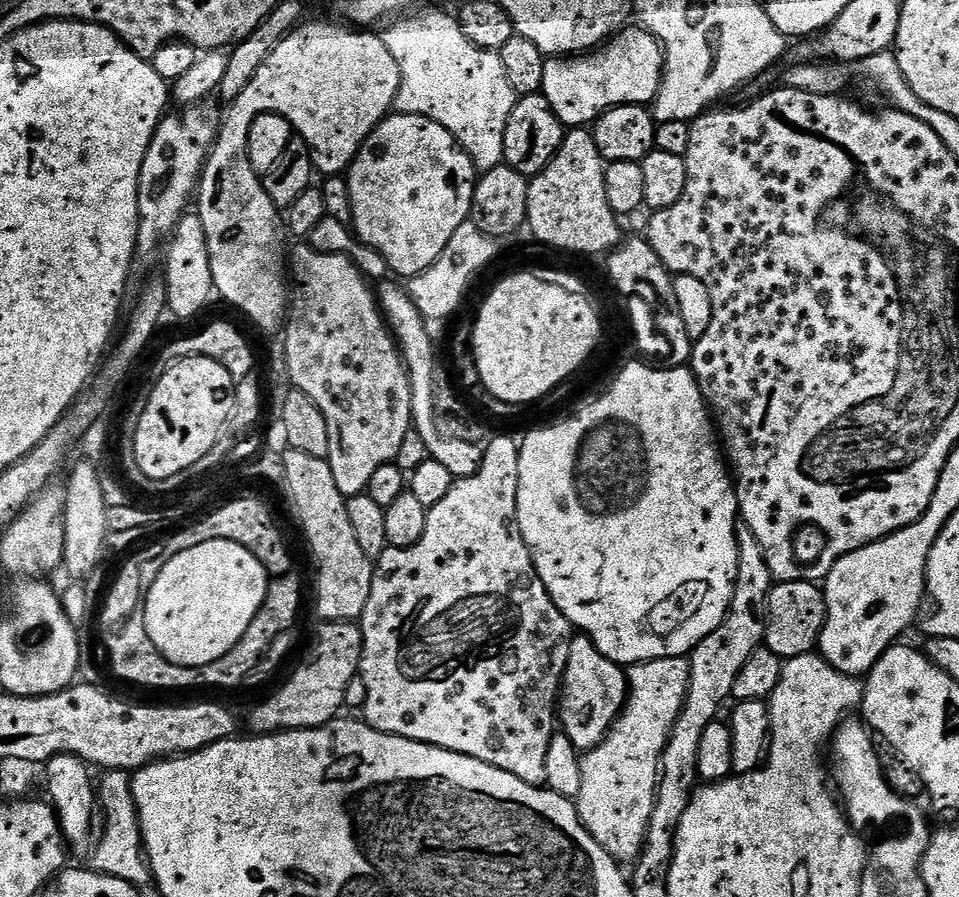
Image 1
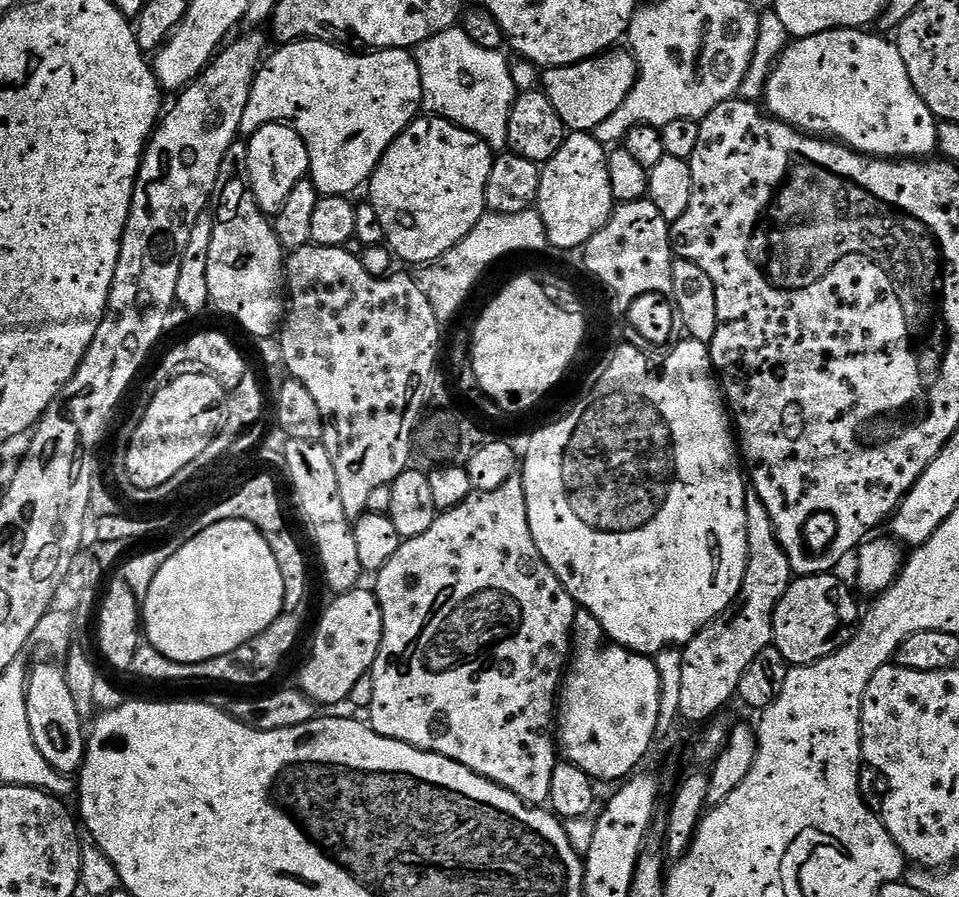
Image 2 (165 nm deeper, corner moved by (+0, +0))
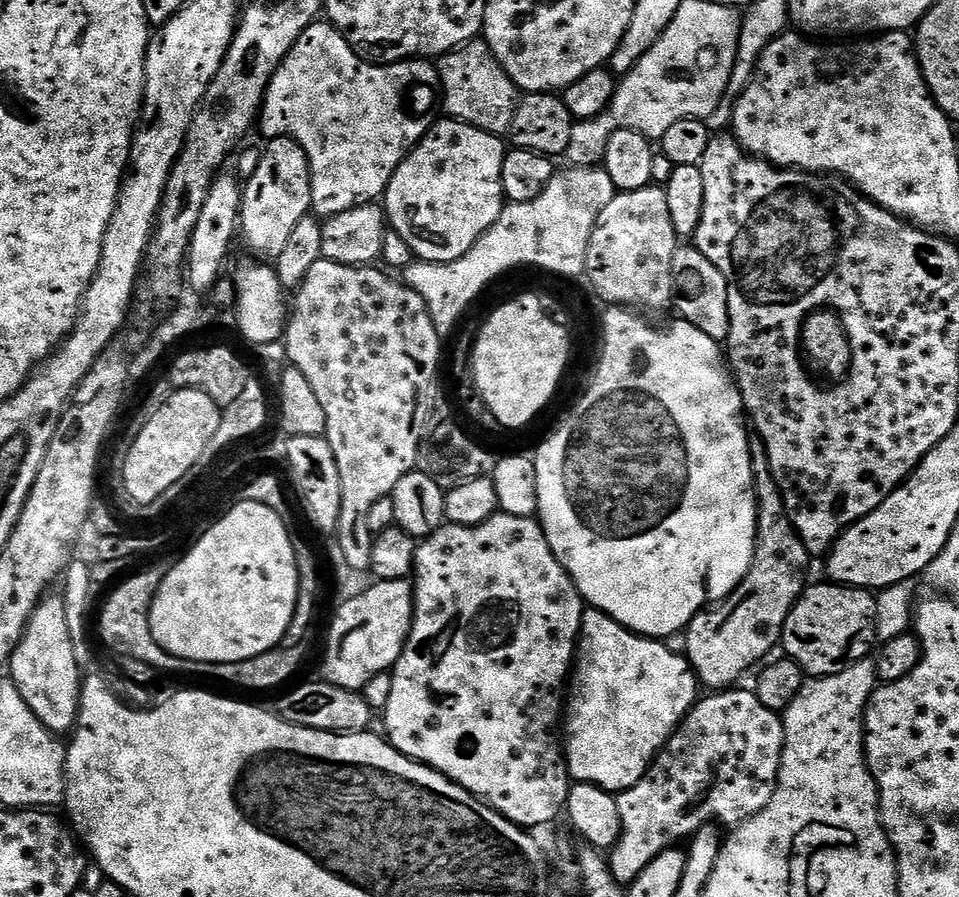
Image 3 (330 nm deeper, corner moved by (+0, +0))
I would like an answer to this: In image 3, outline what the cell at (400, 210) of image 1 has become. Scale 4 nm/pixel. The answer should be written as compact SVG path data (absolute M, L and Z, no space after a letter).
M440 118L408 153L394 178L390 178L382 207L391 231L406 238L406 246L412 248L413 257L430 262L454 262L454 258L462 258L462 254L498 222L506 203L502 190L502 162L506 151L503 143L497 133L475 128L463 120Z

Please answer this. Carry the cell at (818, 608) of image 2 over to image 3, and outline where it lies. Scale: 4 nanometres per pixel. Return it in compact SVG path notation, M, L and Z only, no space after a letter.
M823 582L805 587L800 599L790 610L784 623L782 648L785 648L787 659L795 660L809 677L819 678L833 676L846 670L854 662L865 659L877 643L876 634L876 596L863 588L850 588L842 584Z

